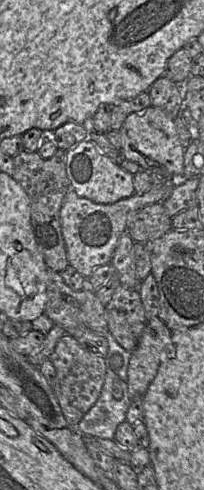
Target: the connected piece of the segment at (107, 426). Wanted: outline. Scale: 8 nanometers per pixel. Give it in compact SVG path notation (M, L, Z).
M108 337L108 355L121 355L123 365L120 368L108 367L105 381L95 404L85 413L75 427L82 435L98 437L102 439L114 439L119 424L126 421L127 409L131 403L129 390L123 391L122 399L113 396L113 374L117 374L124 383L128 380L128 366L132 352L125 350L113 337Z

